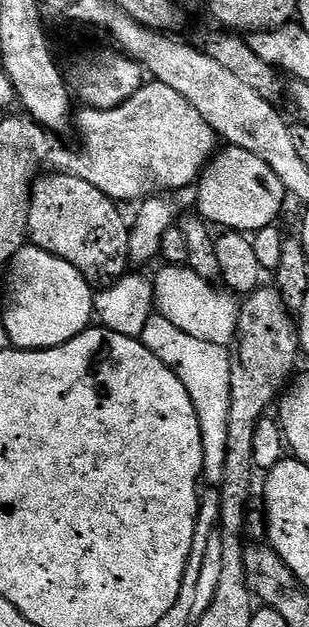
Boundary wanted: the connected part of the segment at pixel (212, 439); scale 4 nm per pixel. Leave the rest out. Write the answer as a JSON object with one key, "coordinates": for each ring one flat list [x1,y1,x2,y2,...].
{"coordinates":[[158,313,147,320,139,340,151,353,159,356,163,364,172,368,175,376,179,376,183,388,187,388,187,396,191,396,191,404,195,404,203,436,204,477,210,478,213,484,220,483,227,464,227,430,231,416,233,358,230,351,219,344,207,344,207,340,195,340,195,336,187,336,183,328,175,328,171,320]]}

